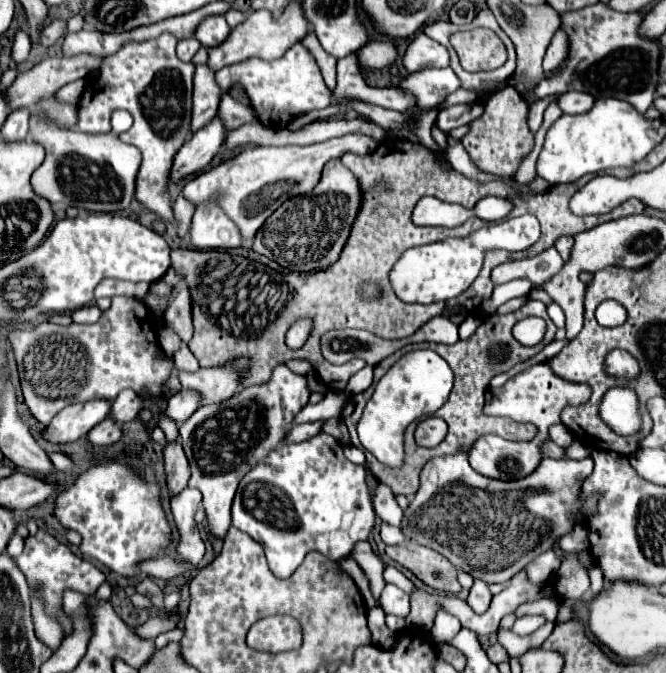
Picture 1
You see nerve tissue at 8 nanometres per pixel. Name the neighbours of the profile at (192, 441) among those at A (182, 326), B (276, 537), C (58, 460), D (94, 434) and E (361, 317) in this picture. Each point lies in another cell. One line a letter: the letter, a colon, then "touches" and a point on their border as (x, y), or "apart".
A: apart
B: touches (242, 478)
C: apart
D: apart
E: touches (268, 380)

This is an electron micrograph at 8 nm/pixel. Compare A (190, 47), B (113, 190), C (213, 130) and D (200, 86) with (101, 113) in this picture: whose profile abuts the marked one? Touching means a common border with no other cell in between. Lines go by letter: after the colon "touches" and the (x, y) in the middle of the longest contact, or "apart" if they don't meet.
A: touches (178, 56)
B: touches (138, 166)
C: touches (174, 155)
D: touches (191, 100)

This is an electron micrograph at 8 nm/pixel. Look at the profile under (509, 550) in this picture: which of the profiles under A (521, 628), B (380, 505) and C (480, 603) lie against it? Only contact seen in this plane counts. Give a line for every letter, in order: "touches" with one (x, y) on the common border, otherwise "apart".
A: apart
B: touches (401, 519)
C: touches (482, 580)

